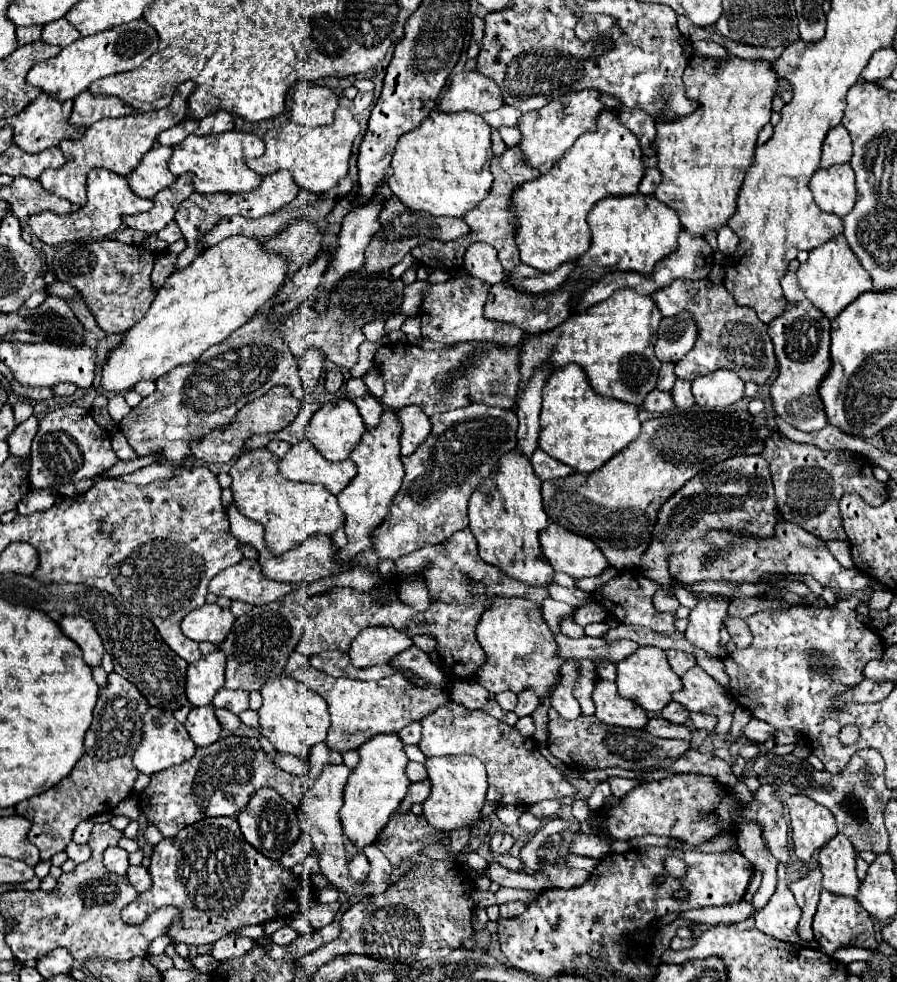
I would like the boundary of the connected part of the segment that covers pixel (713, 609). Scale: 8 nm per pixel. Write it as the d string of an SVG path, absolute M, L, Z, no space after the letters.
M719 596L715 600L701 600L695 610L689 614L689 626L685 630L687 640L697 648L707 652L713 658L723 658L721 646L721 622L727 616L729 598Z

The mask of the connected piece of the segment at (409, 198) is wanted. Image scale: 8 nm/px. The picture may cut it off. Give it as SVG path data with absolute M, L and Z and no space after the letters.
M433 110L421 126L399 138L387 180L391 192L413 210L463 218L489 194L493 182L489 172L493 160L491 130L493 128L477 114L445 114Z

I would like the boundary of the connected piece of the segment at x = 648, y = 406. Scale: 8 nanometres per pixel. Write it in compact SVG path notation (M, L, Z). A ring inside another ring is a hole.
M661 390L649 392L645 402L641 404L641 410L645 410L645 412L667 412L671 408L675 408L671 394L669 392L661 392Z

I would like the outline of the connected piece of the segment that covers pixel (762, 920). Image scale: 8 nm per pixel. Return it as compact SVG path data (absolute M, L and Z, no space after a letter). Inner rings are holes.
M779 866L779 884L777 884L775 894L767 902L767 906L758 911L749 907L748 910L752 912L747 915L754 917L757 928L763 934L777 938L777 940L801 944L801 938L797 934L797 922L801 918L801 908L797 906L791 890L785 882L785 870L787 870L787 866Z

